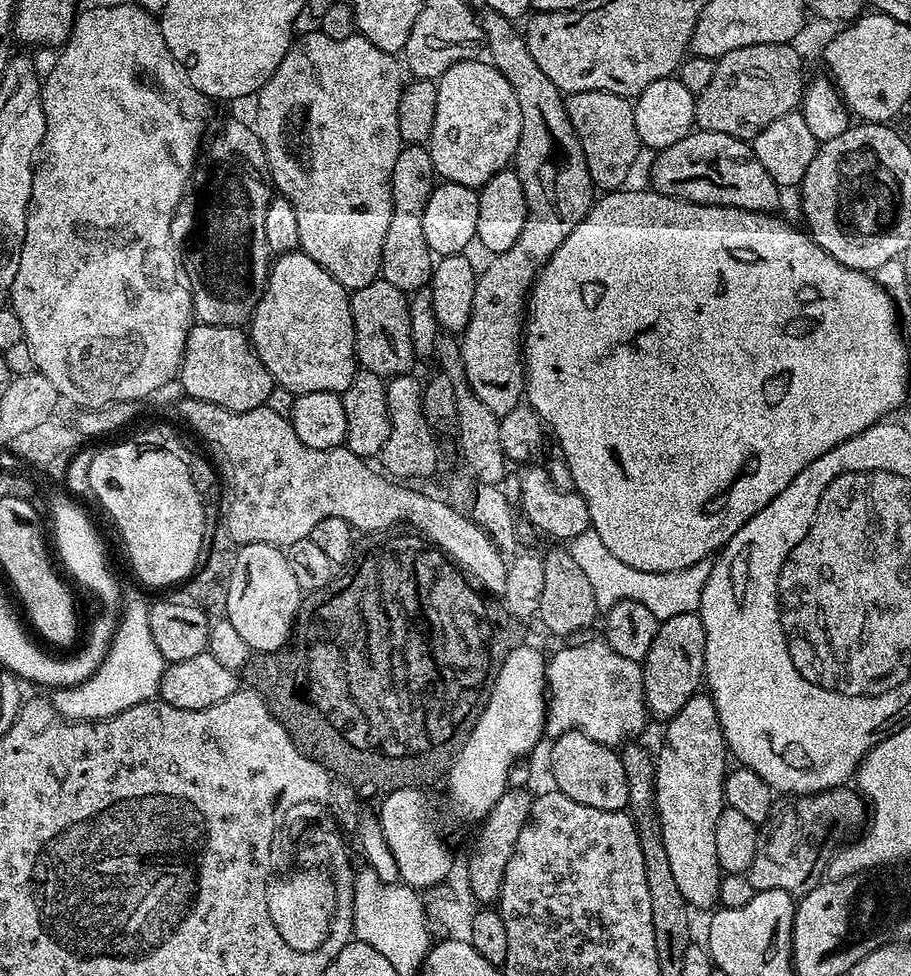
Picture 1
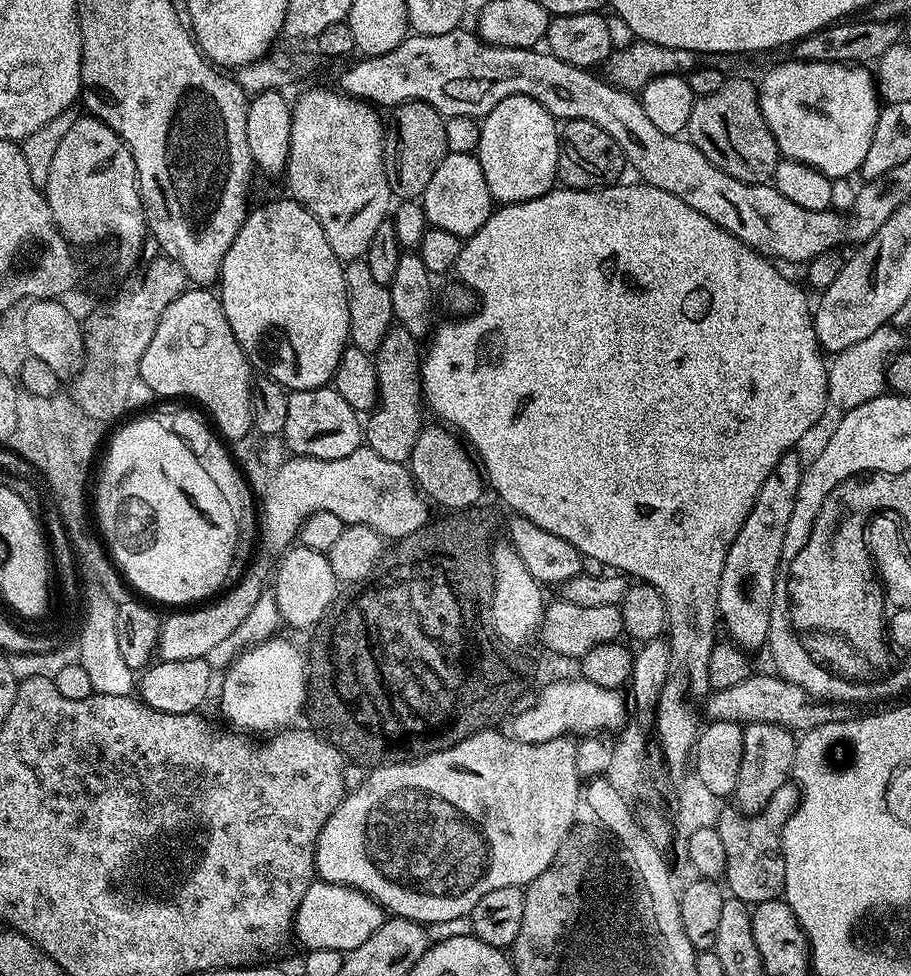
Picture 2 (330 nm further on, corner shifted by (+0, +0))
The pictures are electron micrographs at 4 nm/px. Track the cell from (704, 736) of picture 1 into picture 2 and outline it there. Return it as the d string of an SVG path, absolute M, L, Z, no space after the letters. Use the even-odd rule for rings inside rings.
M796 450L778 458L778 466L774 466L766 482L762 482L762 490L758 490L758 498L746 522L742 522L738 538L734 538L726 554L718 590L718 616L728 624L732 643L739 644L745 650L763 649L767 645L772 595L780 569L782 546L786 542L786 526L790 526L790 514L794 514L794 502L798 498L805 471Z

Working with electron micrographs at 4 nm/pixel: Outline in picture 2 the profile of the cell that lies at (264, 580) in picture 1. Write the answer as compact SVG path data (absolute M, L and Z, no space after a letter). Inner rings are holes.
M292 546L279 557L279 560L280 569L277 572L275 569L274 572L274 591L281 621L285 625L293 624L296 628L311 629L319 625L338 595L336 575L334 570L330 570L327 555L303 546Z

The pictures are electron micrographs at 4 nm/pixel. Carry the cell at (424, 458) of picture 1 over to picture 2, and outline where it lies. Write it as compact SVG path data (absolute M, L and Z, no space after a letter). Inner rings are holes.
M393 326L382 338L374 359L378 370L380 396L376 399L375 408L367 413L366 423L362 428L362 440L370 450L374 450L374 454L386 458L386 462L407 465L414 450L414 442L418 442L422 427L420 419L426 416L420 387L422 348L410 331Z

